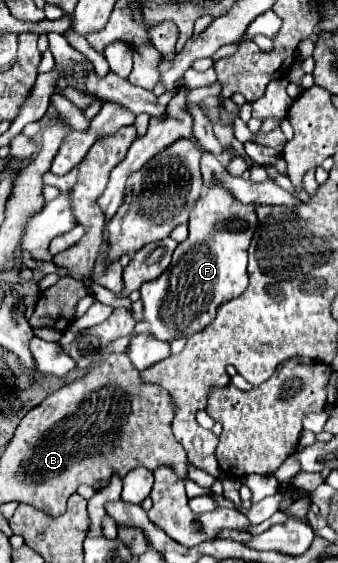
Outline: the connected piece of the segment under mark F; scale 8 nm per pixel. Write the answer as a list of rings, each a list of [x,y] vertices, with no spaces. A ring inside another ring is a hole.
[[[212,178],[190,214],[190,236],[178,244],[170,268],[140,288],[144,304],[144,322],[150,324],[148,332],[158,340],[186,338],[202,332],[216,316],[220,304],[234,300],[248,286],[248,246],[258,226],[256,208],[242,204],[218,180]]]

